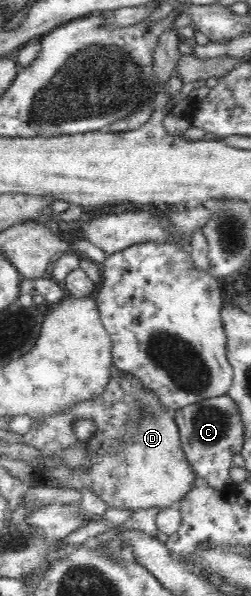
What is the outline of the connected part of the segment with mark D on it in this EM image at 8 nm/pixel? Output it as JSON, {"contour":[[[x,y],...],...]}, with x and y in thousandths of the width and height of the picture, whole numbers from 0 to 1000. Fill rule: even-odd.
{"contour":[[[458,612],[442,624],[426,648],[390,666],[127,705],[88,742],[155,755],[171,773],[283,748],[347,752],[351,747],[359,755],[359,780],[327,787],[283,787],[267,780],[199,787],[139,782],[155,792],[151,809],[163,802],[219,802],[255,819],[355,819],[438,852],[562,857],[713,849],[717,839],[773,817],[785,799],[721,748],[713,720],[673,695],[677,685],[649,681],[633,666],[594,649],[570,648],[570,639],[538,629],[514,631]],[[315,700],[363,701],[386,711],[378,740],[315,742],[287,713]]]}

